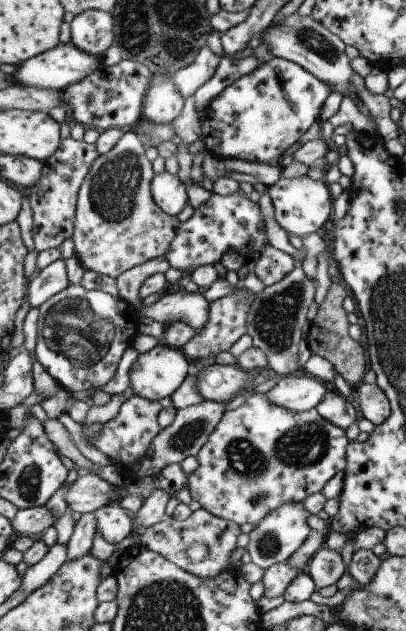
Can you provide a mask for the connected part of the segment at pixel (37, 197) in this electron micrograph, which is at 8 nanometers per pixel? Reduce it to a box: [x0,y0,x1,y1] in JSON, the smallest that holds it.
[27,138,100,249]

